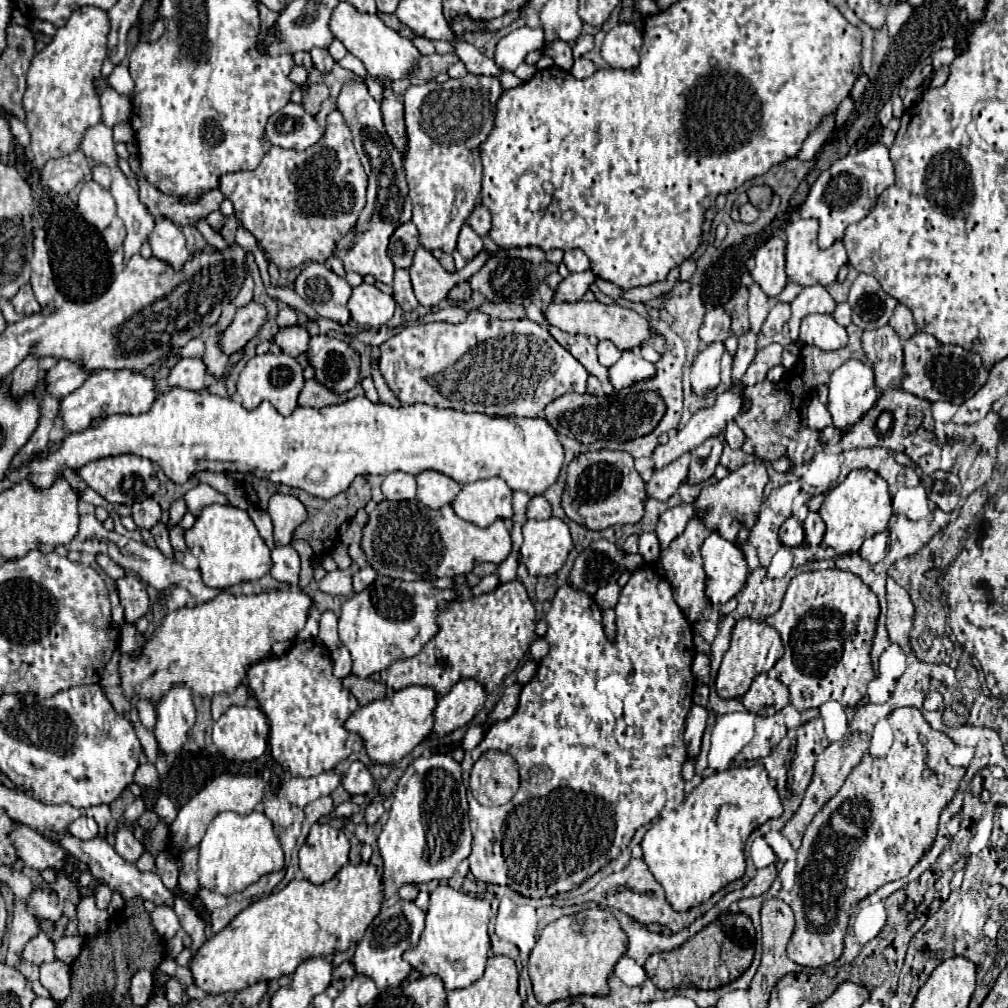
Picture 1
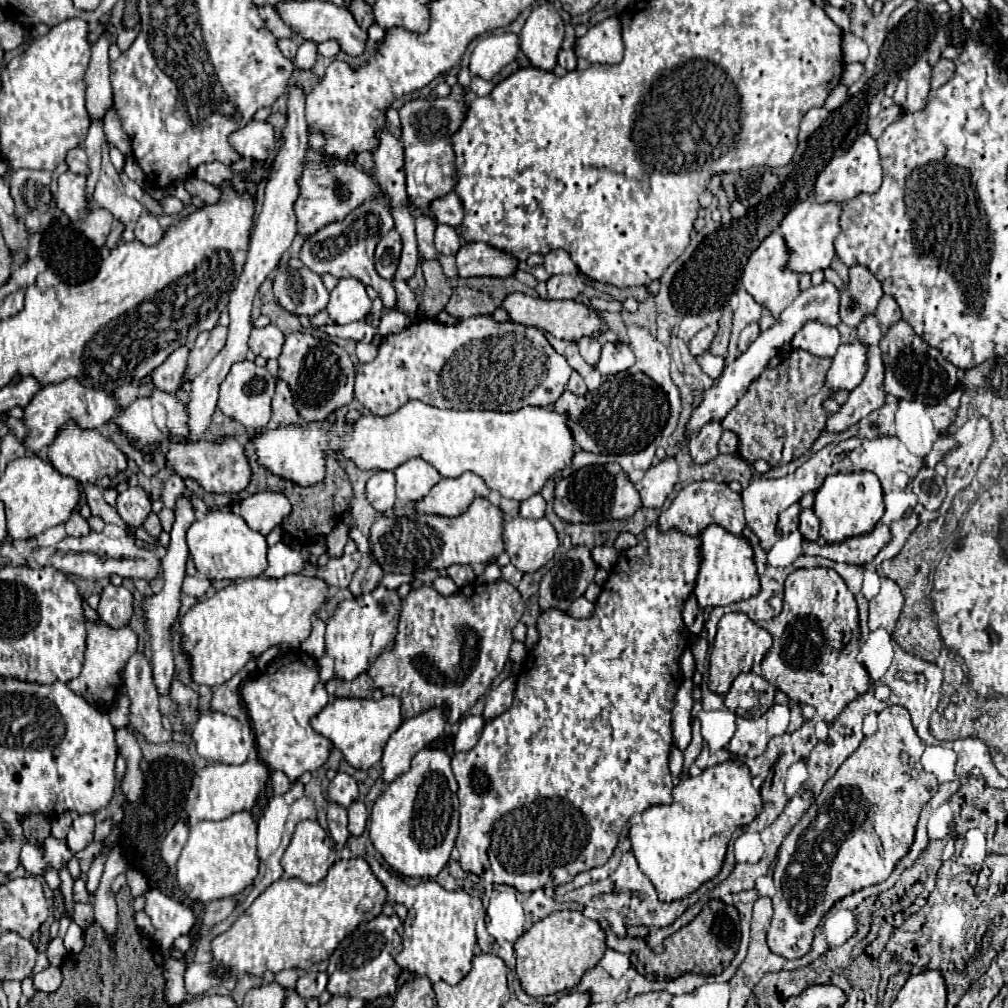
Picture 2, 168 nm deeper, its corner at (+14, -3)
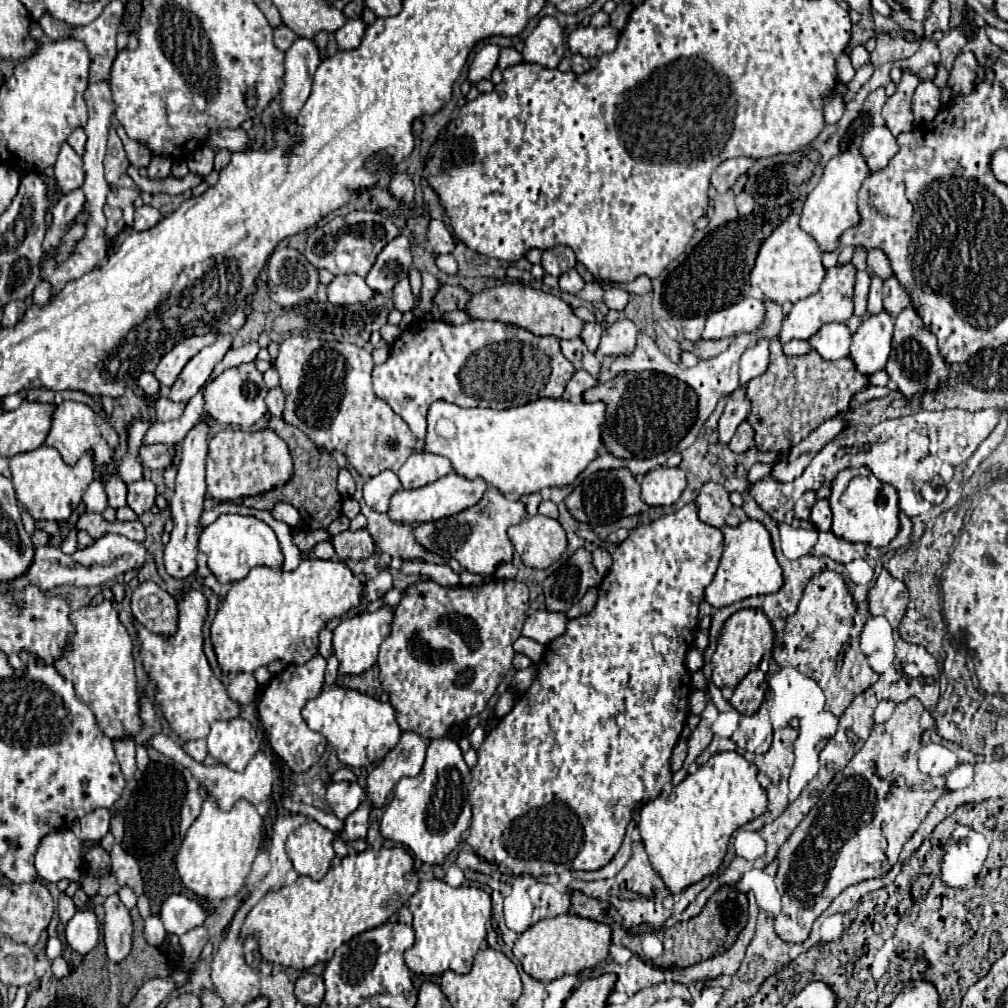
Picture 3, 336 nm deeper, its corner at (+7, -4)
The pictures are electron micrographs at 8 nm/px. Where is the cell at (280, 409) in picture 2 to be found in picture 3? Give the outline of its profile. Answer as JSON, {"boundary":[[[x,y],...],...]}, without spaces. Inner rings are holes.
{"boundary":[[[279,387],[269,389],[269,393],[267,393],[267,397],[265,397],[265,405],[267,405],[267,409],[269,409],[269,413],[271,413],[273,417],[281,417],[283,405],[285,405],[285,393],[283,393]]]}

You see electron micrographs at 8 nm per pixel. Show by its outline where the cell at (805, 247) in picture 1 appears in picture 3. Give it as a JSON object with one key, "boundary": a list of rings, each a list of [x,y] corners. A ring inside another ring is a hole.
{"boundary":[[[853,143],[845,153],[833,157],[823,171],[821,181],[817,187],[807,195],[803,203],[803,213],[801,213],[801,229],[807,231],[823,251],[833,251],[837,249],[837,243],[843,235],[845,229],[853,227],[859,223],[859,213],[857,213],[857,193],[861,189],[863,179],[867,177],[869,167],[865,165],[865,157],[861,157],[859,145]]]}

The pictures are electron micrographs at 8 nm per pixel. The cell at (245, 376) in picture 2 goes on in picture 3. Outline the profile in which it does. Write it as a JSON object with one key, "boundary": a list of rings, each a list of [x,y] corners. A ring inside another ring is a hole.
{"boundary":[[[243,363],[239,367],[225,369],[219,377],[211,379],[205,385],[205,391],[203,391],[203,399],[205,399],[203,415],[207,419],[213,419],[213,421],[221,423],[221,425],[249,429],[251,425],[255,425],[267,413],[267,405],[265,405],[267,391],[269,389],[263,383],[263,375],[255,369],[253,363]]]}

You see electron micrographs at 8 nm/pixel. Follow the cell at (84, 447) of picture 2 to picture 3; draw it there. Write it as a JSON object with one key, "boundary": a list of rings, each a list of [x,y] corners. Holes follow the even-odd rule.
{"boundary":[[[61,401],[59,405],[55,405],[53,421],[51,421],[49,435],[45,437],[45,445],[59,449],[65,463],[69,465],[73,465],[85,451],[93,449],[97,463],[103,465],[113,459],[113,453],[119,441],[117,441],[117,433],[113,431],[113,427],[99,413],[95,413],[89,405],[77,403],[77,401]]]}

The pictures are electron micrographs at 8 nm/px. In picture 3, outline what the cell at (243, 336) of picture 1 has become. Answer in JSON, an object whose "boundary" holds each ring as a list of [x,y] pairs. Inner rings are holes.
{"boundary":[[[223,333],[213,345],[205,347],[203,351],[199,351],[187,365],[185,369],[179,373],[177,381],[173,383],[171,391],[169,391],[169,399],[171,401],[183,401],[187,403],[211,377],[215,365],[223,359],[223,355],[229,351],[231,347],[231,335]]]}

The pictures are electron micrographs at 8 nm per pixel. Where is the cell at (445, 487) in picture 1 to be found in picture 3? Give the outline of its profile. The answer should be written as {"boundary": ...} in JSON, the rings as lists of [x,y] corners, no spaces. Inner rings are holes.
{"boundary":[[[415,451],[411,453],[411,457],[405,461],[405,465],[399,469],[397,475],[403,489],[417,489],[437,481],[439,477],[445,477],[451,471],[453,471],[453,465],[447,457]]]}

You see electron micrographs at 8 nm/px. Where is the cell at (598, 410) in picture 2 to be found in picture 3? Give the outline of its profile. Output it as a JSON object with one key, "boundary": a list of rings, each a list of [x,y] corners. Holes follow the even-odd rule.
{"boundary":[[[643,371],[639,373],[619,373],[615,379],[605,381],[595,385],[593,389],[589,389],[585,395],[585,401],[605,401],[607,403],[607,421],[603,427],[603,443],[609,449],[611,455],[615,457],[623,457],[623,459],[647,459],[659,453],[669,451],[671,447],[675,447],[693,427],[695,419],[697,419],[697,393],[693,393],[693,389],[689,389],[689,385],[685,385],[683,381],[677,381],[675,377],[669,375],[661,375],[661,373],[651,373],[651,371]]]}

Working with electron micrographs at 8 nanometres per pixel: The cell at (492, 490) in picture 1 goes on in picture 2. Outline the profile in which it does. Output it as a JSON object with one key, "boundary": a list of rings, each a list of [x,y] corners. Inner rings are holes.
{"boundary":[[[464,472],[458,478],[442,478],[430,490],[430,494],[424,500],[416,502],[414,506],[418,512],[452,518],[466,512],[466,508],[474,502],[474,498],[488,498],[488,494],[490,488],[480,476]]]}

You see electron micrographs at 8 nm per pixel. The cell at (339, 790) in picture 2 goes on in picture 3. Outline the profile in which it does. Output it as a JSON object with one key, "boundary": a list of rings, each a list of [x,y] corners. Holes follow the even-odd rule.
{"boundary":[[[339,781],[331,783],[327,787],[327,803],[331,805],[333,813],[343,821],[349,813],[353,813],[363,801],[365,801],[365,791],[357,783],[349,781]]]}

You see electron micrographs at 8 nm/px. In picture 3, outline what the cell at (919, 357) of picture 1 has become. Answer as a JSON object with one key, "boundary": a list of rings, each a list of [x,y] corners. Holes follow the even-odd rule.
{"boundary":[[[913,307],[903,309],[895,317],[895,333],[893,333],[893,345],[891,345],[891,355],[887,361],[887,373],[891,383],[905,395],[913,397],[915,393],[921,391],[937,391],[949,377],[949,369],[945,359],[941,357],[937,349],[937,339],[929,329],[925,329],[921,317]]]}

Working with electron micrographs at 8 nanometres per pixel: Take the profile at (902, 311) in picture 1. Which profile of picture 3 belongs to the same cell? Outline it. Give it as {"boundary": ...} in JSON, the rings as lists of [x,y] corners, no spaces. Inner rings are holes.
{"boundary":[[[891,275],[889,279],[885,279],[885,285],[883,285],[885,311],[895,317],[897,313],[901,313],[909,305],[911,305],[911,297],[909,297],[909,293],[905,293],[905,289],[901,289],[901,283],[897,281],[897,277]]]}

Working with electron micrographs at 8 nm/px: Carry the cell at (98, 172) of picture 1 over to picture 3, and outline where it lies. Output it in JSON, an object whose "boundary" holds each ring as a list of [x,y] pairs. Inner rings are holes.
{"boundary":[[[81,127],[75,129],[75,131],[69,135],[69,139],[67,139],[67,143],[69,143],[79,155],[83,155],[83,151],[85,151],[85,141],[87,141],[87,137],[85,137],[85,133],[83,133]]]}

